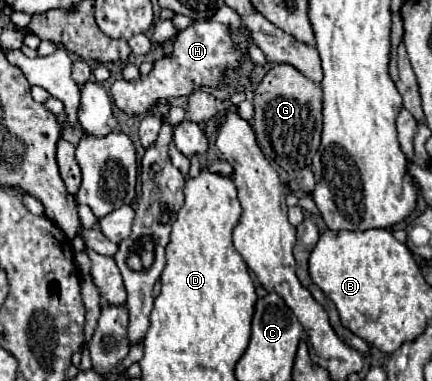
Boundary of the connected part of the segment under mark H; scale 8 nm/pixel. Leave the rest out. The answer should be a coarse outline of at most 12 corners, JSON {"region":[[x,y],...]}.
{"region":[[202,20],[174,38],[174,56],[136,82],[110,86],[114,104],[146,116],[158,100],[220,86],[240,64],[224,24]]}

